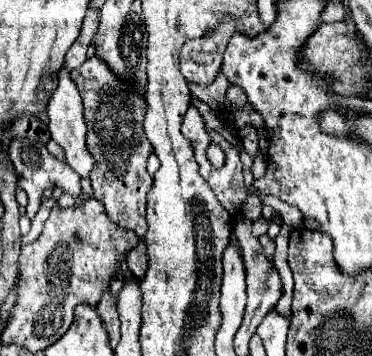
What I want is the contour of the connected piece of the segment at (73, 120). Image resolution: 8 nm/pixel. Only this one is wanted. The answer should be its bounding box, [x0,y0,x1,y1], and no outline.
[47,70,95,178]

